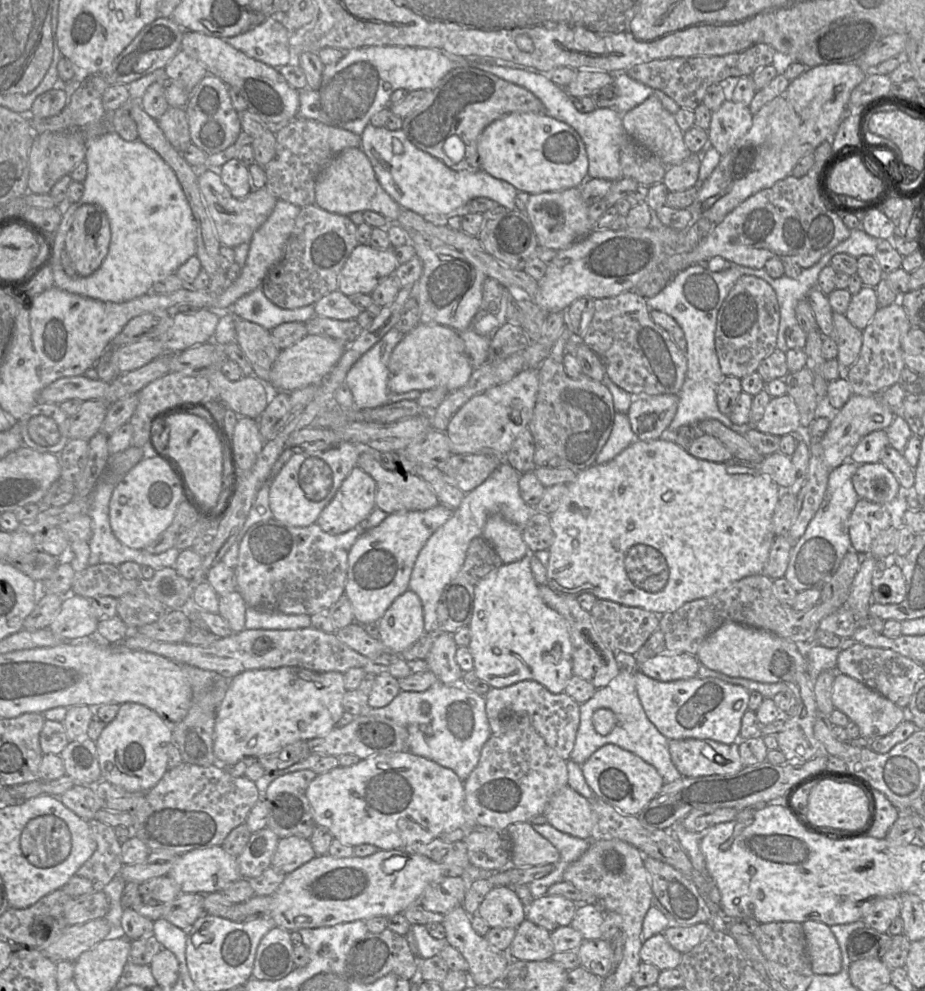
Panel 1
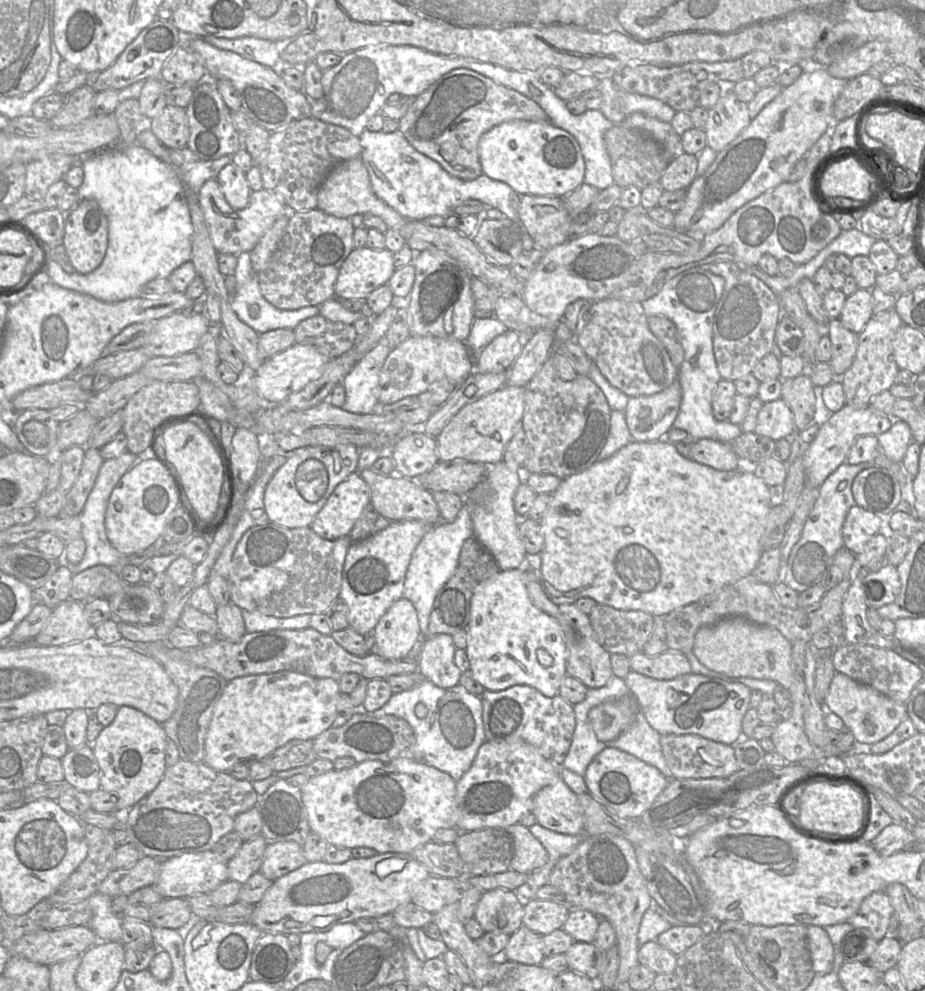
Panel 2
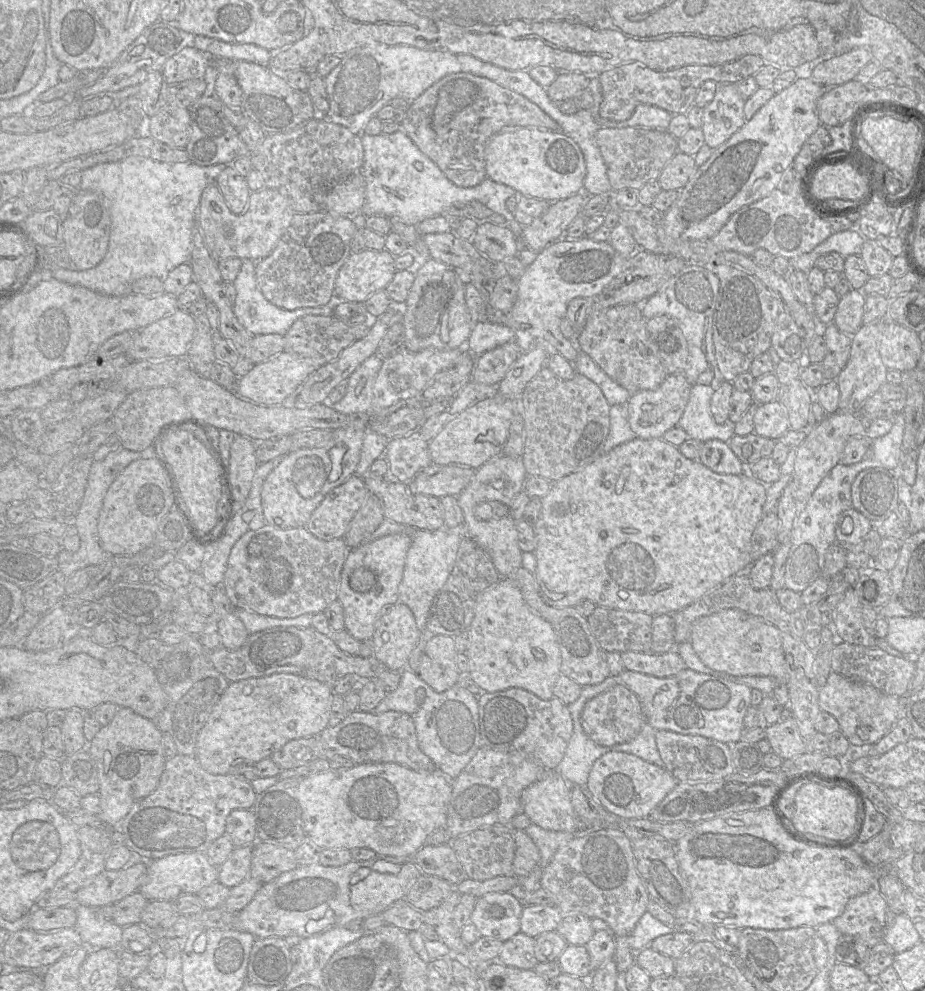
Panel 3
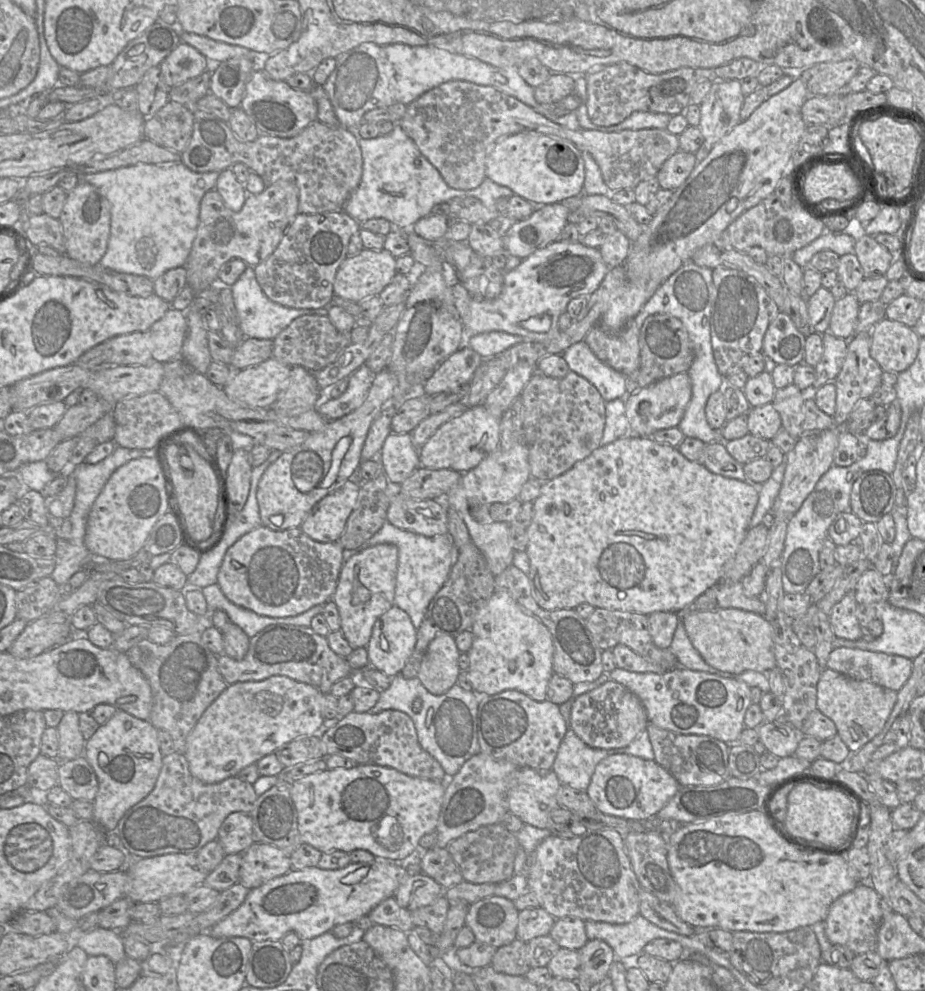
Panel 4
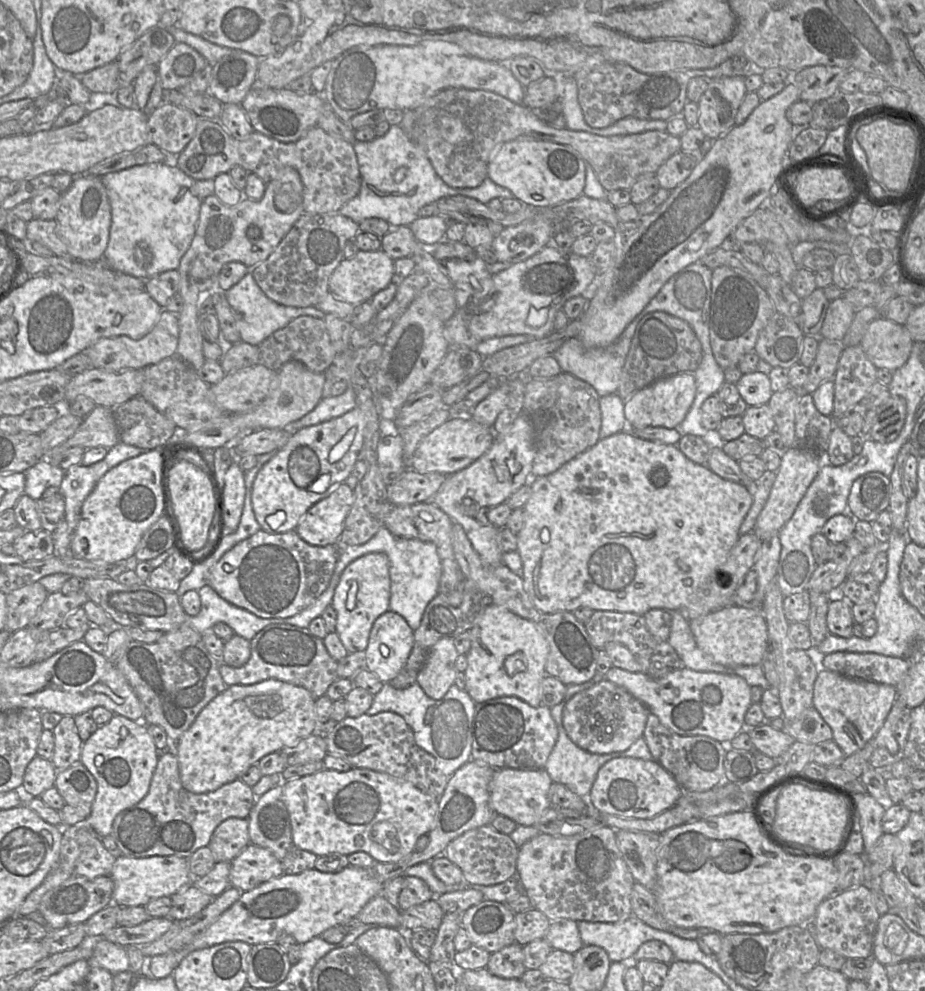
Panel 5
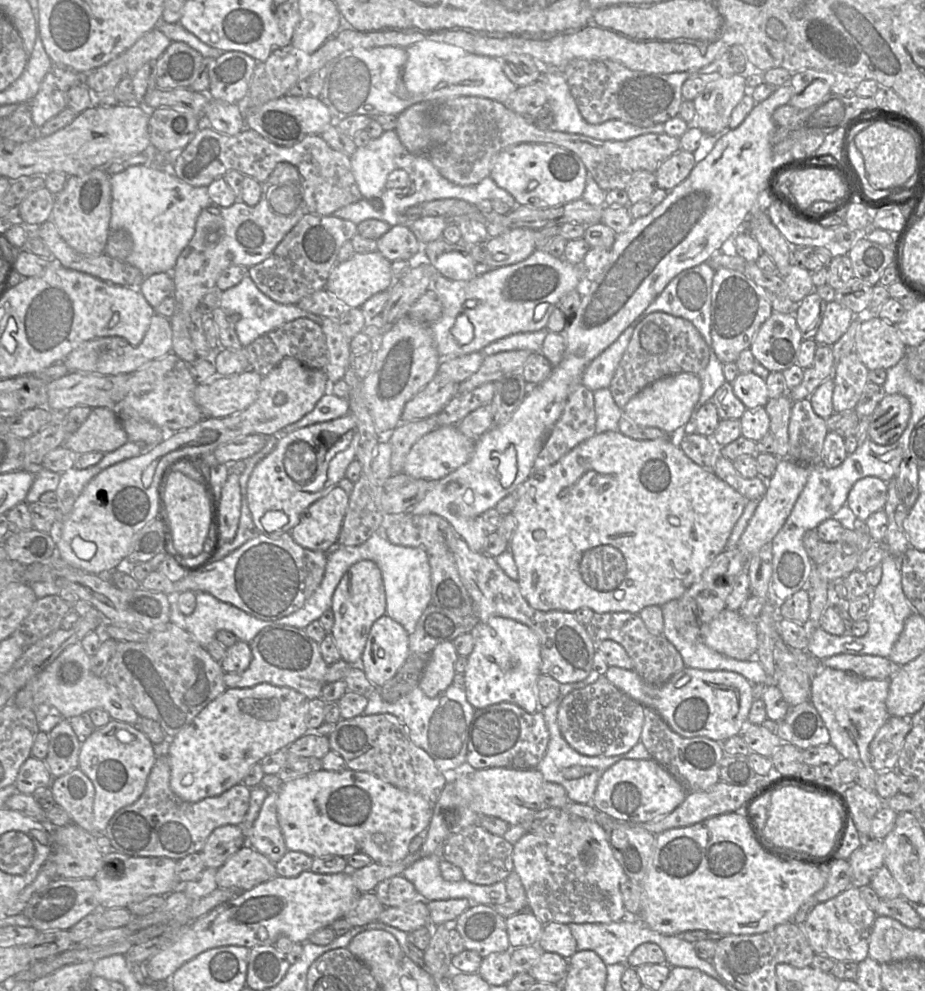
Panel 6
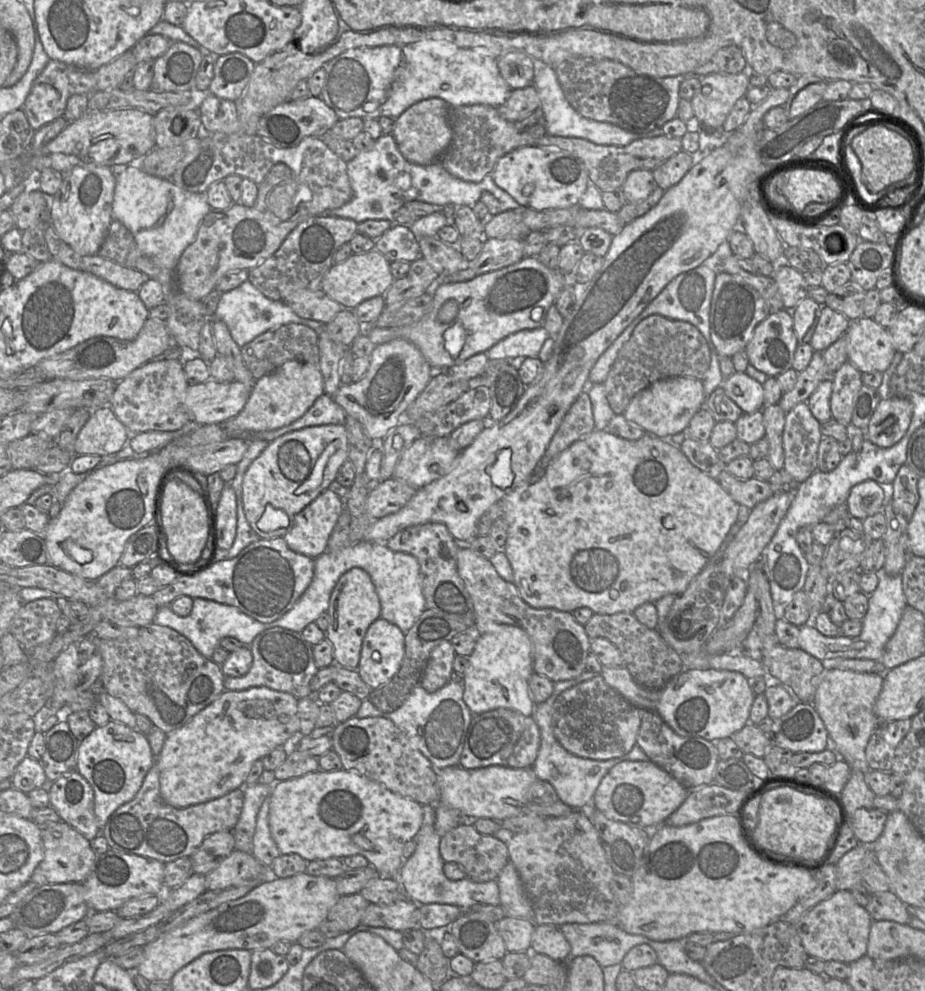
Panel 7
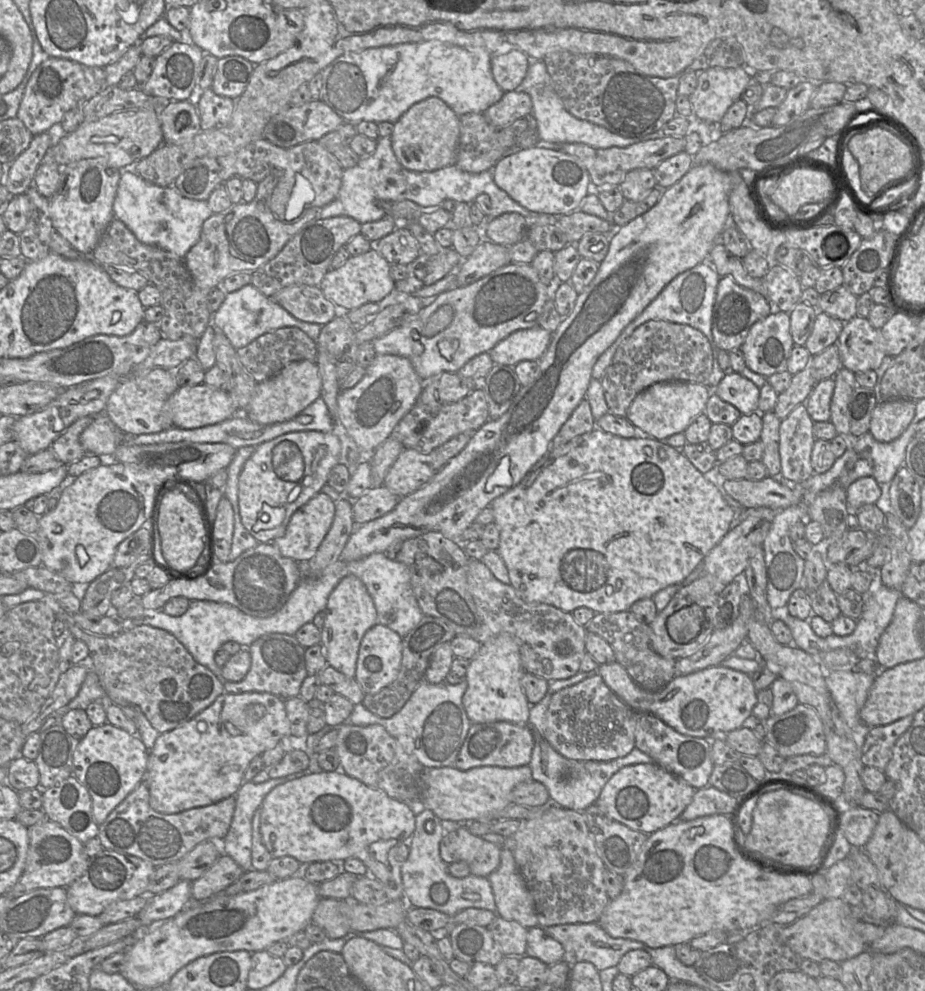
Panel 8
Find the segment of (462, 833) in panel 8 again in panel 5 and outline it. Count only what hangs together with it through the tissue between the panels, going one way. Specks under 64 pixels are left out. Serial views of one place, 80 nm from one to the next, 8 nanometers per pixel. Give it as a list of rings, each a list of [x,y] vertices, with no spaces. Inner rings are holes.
[[[485,825],[452,840],[441,855],[461,869],[463,882],[468,885],[492,886],[516,877],[518,852],[519,847],[510,835],[498,832],[492,825]]]

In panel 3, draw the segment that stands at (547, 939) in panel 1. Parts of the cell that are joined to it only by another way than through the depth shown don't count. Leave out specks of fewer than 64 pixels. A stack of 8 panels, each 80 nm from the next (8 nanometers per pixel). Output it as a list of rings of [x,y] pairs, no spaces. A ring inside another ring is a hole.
[[[519,932],[503,943],[497,960],[504,965],[519,969],[534,969],[538,965],[534,946],[535,938]]]

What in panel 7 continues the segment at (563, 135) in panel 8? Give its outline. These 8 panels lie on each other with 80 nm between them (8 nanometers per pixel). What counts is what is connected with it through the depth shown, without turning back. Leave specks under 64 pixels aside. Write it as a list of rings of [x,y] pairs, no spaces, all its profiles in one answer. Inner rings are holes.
[[[534,60],[534,79],[532,85],[536,88],[540,97],[540,108],[548,135],[562,137],[576,137],[589,140],[599,145],[625,146],[634,140],[653,138],[663,135],[662,128],[652,131],[634,134],[612,123],[592,120],[581,115],[566,99],[558,81],[555,69],[541,61]]]

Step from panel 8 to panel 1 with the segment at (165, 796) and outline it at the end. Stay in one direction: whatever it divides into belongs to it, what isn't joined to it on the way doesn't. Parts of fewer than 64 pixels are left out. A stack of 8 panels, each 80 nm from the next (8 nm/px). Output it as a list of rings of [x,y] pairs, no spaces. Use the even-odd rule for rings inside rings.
[[[300,667],[244,671],[229,681],[227,692],[216,711],[214,755],[217,763],[244,760],[247,766],[261,756],[296,741],[324,736],[344,714],[344,674],[317,673]]]

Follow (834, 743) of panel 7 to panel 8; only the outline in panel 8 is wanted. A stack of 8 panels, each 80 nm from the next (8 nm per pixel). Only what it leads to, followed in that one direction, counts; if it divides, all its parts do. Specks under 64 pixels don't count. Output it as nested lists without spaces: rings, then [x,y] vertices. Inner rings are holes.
[[[857,671],[826,672],[825,682],[831,697],[850,728],[859,750],[870,728],[860,719],[860,710],[865,705],[876,675]]]

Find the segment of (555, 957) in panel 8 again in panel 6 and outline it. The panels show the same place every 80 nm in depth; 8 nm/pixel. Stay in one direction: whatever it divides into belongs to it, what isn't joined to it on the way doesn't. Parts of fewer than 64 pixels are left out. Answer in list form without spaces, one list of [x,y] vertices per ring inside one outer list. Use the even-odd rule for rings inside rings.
[[[551,922],[544,924],[536,944],[544,952],[557,953],[565,959],[577,951],[576,940],[567,924]]]

